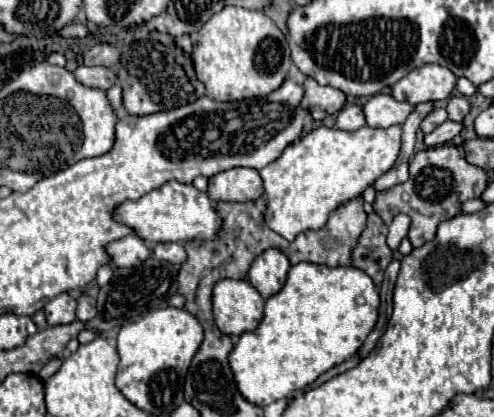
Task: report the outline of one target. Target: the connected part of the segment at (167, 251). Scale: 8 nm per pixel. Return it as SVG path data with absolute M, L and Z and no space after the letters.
M159 242L159 244L153 244L151 246L151 252L155 258L159 260L167 260L171 264L183 264L187 254L185 254L185 248L177 242Z

